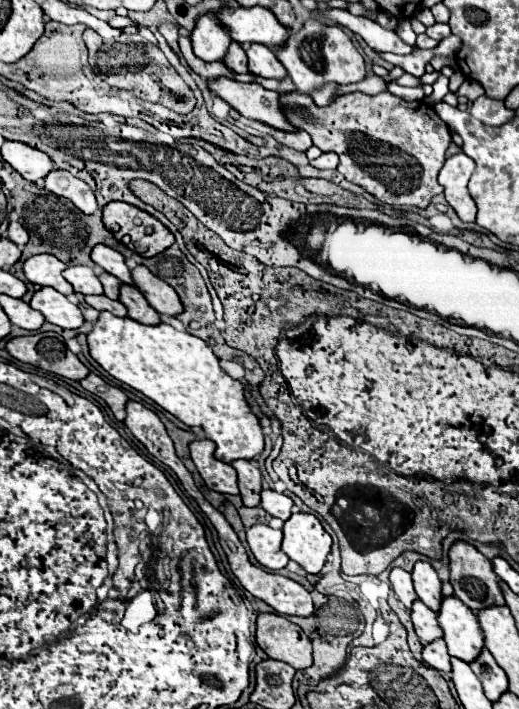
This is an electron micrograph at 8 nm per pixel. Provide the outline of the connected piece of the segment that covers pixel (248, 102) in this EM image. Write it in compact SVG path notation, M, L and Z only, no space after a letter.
M226 77L208 81L208 87L216 91L230 107L234 107L242 117L262 121L280 131L298 131L290 127L288 119L282 113L278 93L264 89L258 83L240 83Z

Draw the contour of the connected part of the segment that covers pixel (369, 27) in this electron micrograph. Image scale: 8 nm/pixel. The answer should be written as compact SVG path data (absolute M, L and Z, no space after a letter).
M342 9L316 11L316 13L322 13L322 15L334 19L336 23L340 23L342 27L348 27L352 33L360 35L368 43L368 47L372 47L378 53L396 53L396 55L412 53L412 47L406 45L394 31L384 29L366 17L356 17L348 11L342 11Z

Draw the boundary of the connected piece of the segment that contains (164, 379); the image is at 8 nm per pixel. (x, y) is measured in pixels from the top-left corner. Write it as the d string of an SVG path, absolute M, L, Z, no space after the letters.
M102 311L94 329L88 333L88 347L90 347L92 359L110 377L144 393L156 405L160 405L164 411L168 411L176 419L180 419L184 425L202 427L205 436L216 443L214 452L216 459L220 459L224 463L232 463L236 459L252 461L254 457L258 457L264 451L264 433L262 433L258 417L252 413L252 409L244 397L244 385L222 371L218 357L208 347L208 343L204 343L202 339L198 339L190 333L184 333L184 331L176 331L172 325L166 325L166 323L146 327L130 317L122 319L108 311Z

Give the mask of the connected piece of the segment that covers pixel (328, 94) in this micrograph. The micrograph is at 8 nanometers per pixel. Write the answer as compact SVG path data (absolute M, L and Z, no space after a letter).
M328 85L328 87L320 87L320 89L316 89L316 91L312 91L310 93L310 97L312 97L312 101L316 103L316 105L330 105L332 101L334 101L334 93L336 93L336 87L338 85Z

